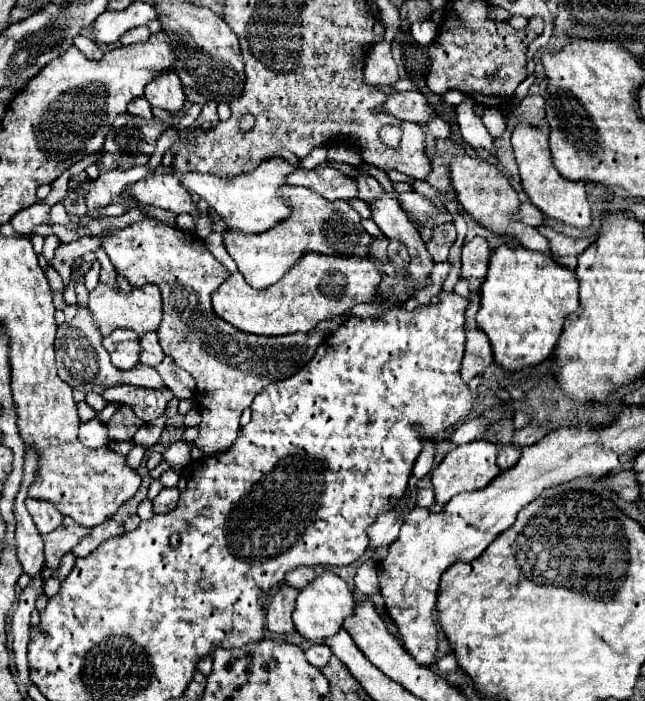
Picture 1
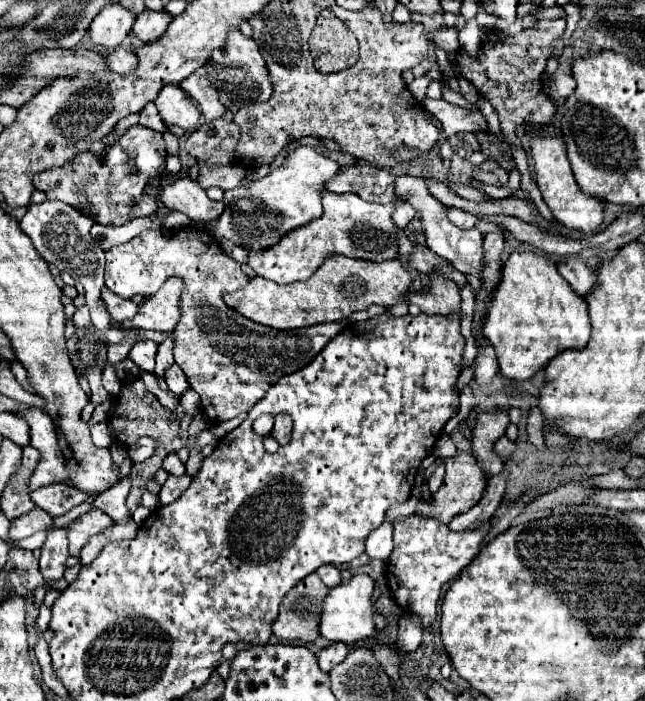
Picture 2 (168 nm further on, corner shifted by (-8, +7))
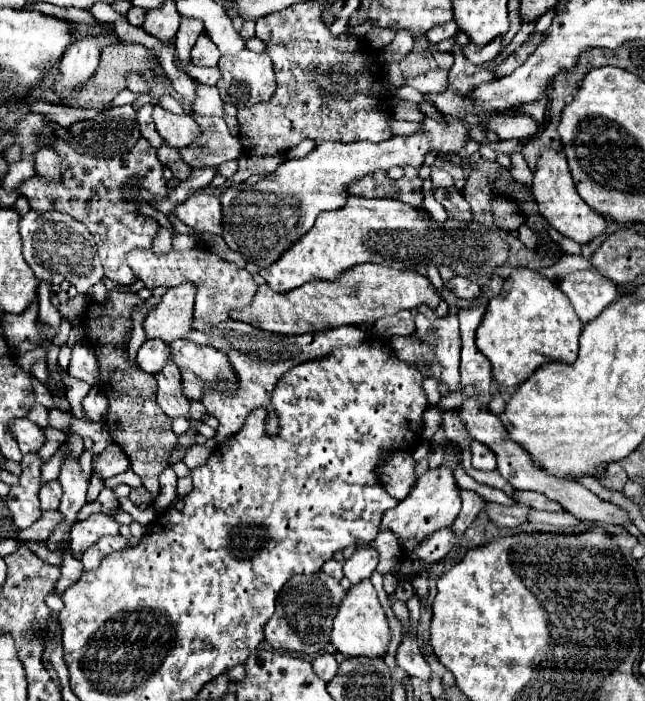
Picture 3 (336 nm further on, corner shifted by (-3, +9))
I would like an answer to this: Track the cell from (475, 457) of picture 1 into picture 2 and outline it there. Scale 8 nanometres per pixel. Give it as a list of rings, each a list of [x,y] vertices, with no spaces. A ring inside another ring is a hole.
[[[458,453],[458,457],[446,459],[444,485],[436,493],[432,493],[430,503],[418,503],[416,515],[426,517],[426,519],[436,519],[436,521],[448,525],[452,521],[452,517],[472,509],[480,501],[484,489],[486,489],[486,475],[484,475],[482,467],[476,463],[474,455],[472,453]]]

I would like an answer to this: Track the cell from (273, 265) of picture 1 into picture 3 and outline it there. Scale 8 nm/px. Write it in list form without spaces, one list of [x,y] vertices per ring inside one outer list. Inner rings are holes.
[[[347,197],[347,203],[341,209],[325,211],[317,217],[315,225],[295,241],[289,251],[285,251],[275,263],[261,269],[261,277],[267,285],[285,293],[313,277],[335,279],[345,269],[359,263],[379,263],[395,269],[415,269],[419,263],[437,263],[449,265],[455,269],[455,275],[467,277],[467,273],[493,271],[497,265],[503,265],[509,257],[507,243],[499,237],[499,229],[481,227],[479,223],[463,223],[457,219],[447,219],[445,227],[439,229],[433,219],[425,221],[417,215],[417,209],[395,199],[365,199],[365,197]]]

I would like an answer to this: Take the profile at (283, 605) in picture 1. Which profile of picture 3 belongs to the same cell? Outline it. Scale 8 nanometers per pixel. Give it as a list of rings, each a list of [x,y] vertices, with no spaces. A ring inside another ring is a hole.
[[[319,571],[313,575],[297,575],[285,583],[277,597],[277,607],[269,623],[265,625],[265,641],[275,649],[319,653],[329,645],[329,629],[337,613],[337,605],[345,589],[327,573]]]

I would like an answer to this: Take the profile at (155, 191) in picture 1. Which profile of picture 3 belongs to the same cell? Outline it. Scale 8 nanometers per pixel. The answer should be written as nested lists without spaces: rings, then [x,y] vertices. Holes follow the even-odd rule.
[[[193,193],[175,207],[175,215],[201,233],[221,235],[221,203],[217,195]]]

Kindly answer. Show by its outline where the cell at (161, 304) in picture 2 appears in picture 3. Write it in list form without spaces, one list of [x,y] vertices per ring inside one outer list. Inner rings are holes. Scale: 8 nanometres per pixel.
[[[191,283],[169,287],[161,303],[155,305],[143,321],[147,337],[163,339],[167,343],[183,339],[187,331],[191,331],[195,291],[197,289]]]

